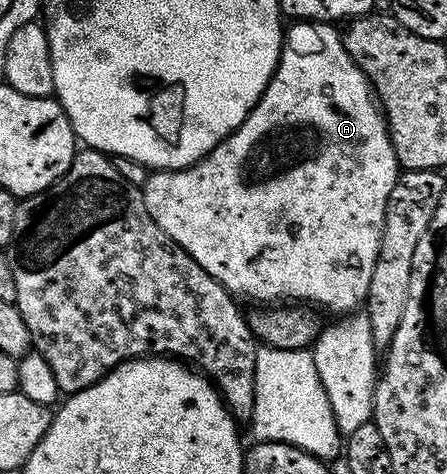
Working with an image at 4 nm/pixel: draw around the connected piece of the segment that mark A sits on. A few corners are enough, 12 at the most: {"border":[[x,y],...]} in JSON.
{"border":[[330,22],[156,226],[235,297],[349,314],[400,169]]}

